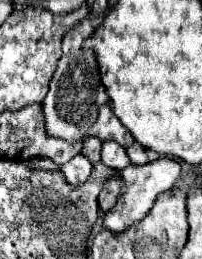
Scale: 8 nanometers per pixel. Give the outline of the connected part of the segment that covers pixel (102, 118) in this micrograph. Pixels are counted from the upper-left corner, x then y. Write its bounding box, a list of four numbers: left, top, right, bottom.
[87,105,133,147]

